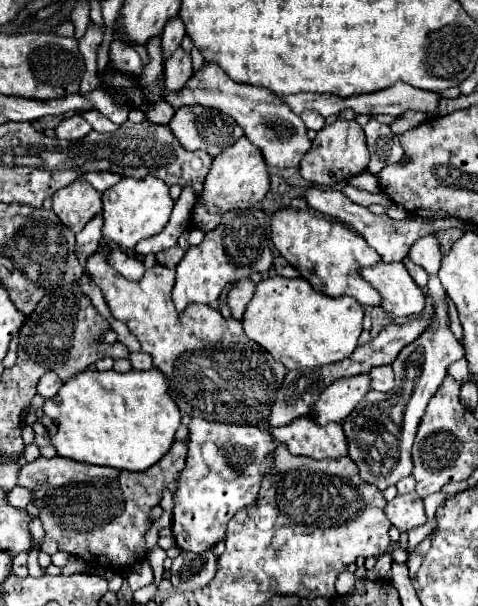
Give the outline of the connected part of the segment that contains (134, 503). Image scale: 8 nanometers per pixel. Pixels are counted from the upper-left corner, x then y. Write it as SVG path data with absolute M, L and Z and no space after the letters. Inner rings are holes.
M188 441L174 443L174 449L170 447L170 451L156 465L152 465L152 469L146 469L144 473L124 473L120 469L80 465L64 457L52 457L52 459L38 457L32 463L24 463L18 473L18 485L24 485L32 491L32 509L44 525L44 539L40 541L40 551L48 555L54 555L56 551L66 551L82 561L92 561L92 559L104 561L112 569L128 569L144 561L146 559L144 533L152 523L148 519L148 513L154 505L158 505L164 487L170 487L170 491L174 493L180 469L184 469L186 445Z

